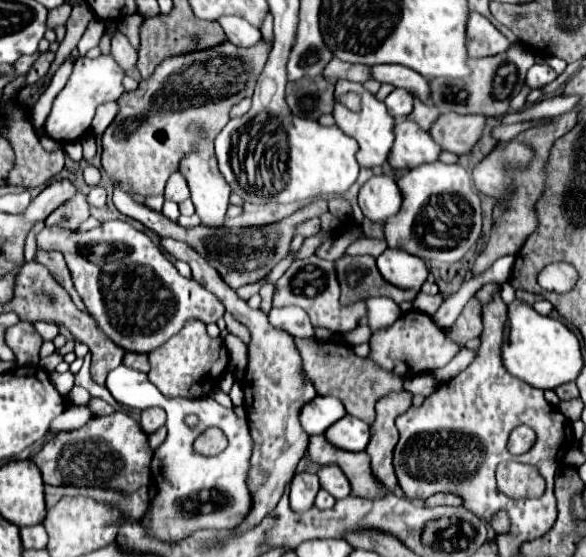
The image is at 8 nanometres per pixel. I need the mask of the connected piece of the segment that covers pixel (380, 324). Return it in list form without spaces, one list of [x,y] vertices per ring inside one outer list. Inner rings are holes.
[[[368,298],[366,300],[366,318],[368,318],[368,326],[372,332],[392,326],[400,314],[402,314],[400,306],[388,298]]]

